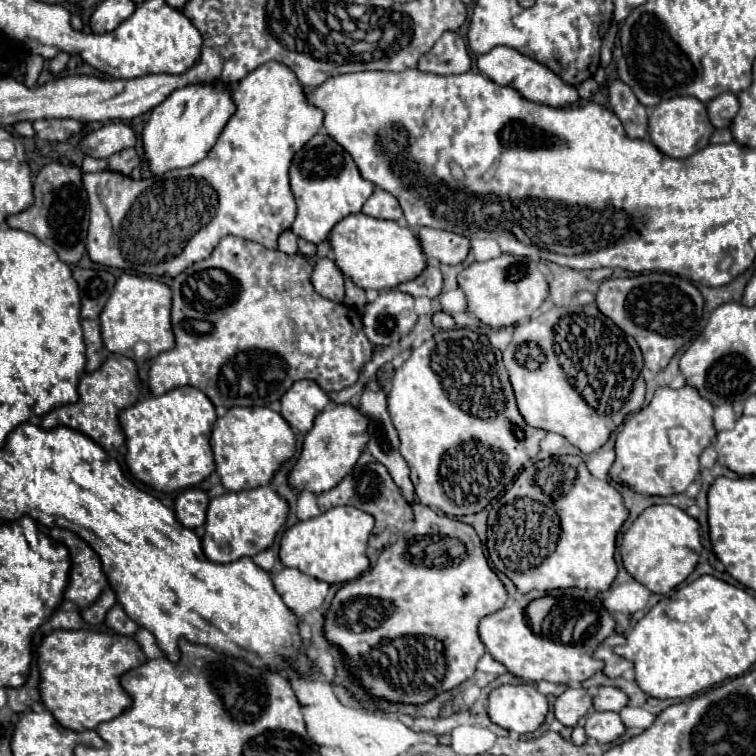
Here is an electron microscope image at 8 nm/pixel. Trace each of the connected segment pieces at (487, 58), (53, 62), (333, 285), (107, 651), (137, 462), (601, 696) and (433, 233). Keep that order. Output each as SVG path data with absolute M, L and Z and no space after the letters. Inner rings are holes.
M495 47L495 49L491 49L489 53L485 53L485 55L481 55L477 59L477 67L479 67L479 71L483 75L487 75L497 85L509 85L509 87L517 89L529 101L545 103L549 107L563 107L563 105L571 105L571 103L579 101L577 89L573 85L561 81L561 77L557 77L549 67L533 61L531 57L521 55L519 51L515 51L511 47Z
M63 51L59 52L53 59L50 60L49 71L54 76L58 75L65 69L69 59L70 57L68 57L68 53Z
M319 259L311 275L311 283L319 295L325 299L343 303L345 299L345 277L333 259Z
M53 631L39 645L41 699L53 717L67 729L97 729L99 723L119 717L131 705L121 687L121 675L147 661L135 637L111 637L97 631Z
M177 387L159 397L123 409L119 421L127 437L125 461L131 473L145 485L171 493L199 485L215 471L209 445L217 413L213 403L197 387Z
M599 687L593 695L595 711L621 711L627 705L627 695L617 687Z
M419 227L417 237L421 241L421 247L429 259L439 259L445 265L459 265L469 255L469 239L457 233L431 229L431 227Z

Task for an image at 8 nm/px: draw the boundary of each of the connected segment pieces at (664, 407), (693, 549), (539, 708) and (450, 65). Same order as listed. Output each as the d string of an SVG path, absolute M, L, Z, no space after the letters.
M689 385L681 389L659 387L651 403L631 415L617 433L617 459L609 475L615 483L627 485L637 493L685 493L689 483L699 475L699 455L711 445L713 435L717 435L713 429L713 403L705 401L697 389Z
M675 505L647 507L623 533L621 559L631 577L643 583L653 593L669 593L681 585L695 569L701 555L699 523L687 511Z
M531 683L501 685L489 693L487 713L503 729L531 733L547 715L547 699Z
M443 33L443 37L425 53L419 61L419 69L435 75L453 75L465 73L471 69L471 57L467 53L465 41L457 33Z

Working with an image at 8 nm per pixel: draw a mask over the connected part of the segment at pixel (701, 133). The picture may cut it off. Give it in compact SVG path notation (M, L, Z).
M673 97L667 101L661 101L657 107L649 113L649 135L653 145L661 149L661 153L669 157L689 157L697 153L697 149L703 149L709 145L709 139L713 135L713 125L707 115L705 103L697 101L695 97Z

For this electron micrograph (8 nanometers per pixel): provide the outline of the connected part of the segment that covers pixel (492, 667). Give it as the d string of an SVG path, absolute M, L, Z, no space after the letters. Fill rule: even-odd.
M485 653L485 655L481 657L477 669L479 669L479 671L485 671L485 673L495 673L495 675L503 675L503 673L505 673L505 667L503 667L499 661L495 661L489 653Z

